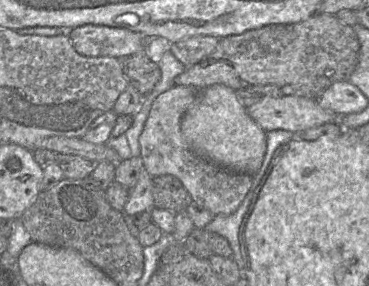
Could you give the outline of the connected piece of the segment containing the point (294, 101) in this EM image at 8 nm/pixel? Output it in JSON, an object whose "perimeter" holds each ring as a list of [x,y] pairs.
{"perimeter":[[[263,95],[249,106],[249,116],[265,131],[297,133],[326,123],[339,125],[340,116],[323,109],[315,98]]]}

